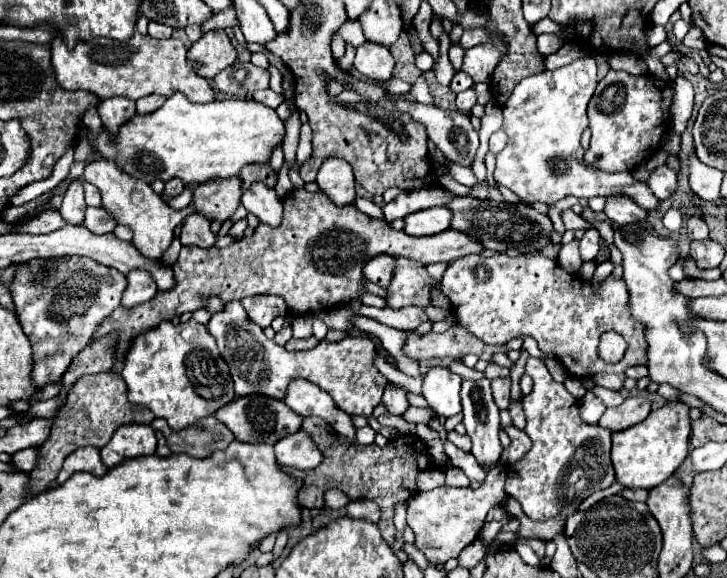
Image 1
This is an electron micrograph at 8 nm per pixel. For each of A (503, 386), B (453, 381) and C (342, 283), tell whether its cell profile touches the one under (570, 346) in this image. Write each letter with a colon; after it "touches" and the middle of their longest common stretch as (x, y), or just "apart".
A: apart
B: apart
C: touches (464, 256)

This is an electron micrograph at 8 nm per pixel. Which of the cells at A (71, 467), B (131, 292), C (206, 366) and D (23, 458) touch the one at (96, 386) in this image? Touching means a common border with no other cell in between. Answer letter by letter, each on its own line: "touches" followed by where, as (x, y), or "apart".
A: touches (69, 454)
B: apart
C: touches (130, 400)
D: touches (36, 461)

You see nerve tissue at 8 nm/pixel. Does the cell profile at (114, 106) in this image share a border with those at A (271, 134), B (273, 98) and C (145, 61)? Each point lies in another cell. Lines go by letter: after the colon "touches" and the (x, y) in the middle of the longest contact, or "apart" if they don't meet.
A: touches (119, 128)
B: apart
C: touches (121, 96)

